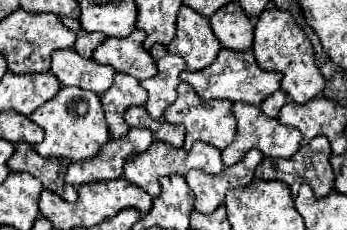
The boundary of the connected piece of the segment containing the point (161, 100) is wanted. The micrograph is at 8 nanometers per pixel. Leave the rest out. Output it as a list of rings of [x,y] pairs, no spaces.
[[[154,44],[150,54],[158,66],[158,74],[150,80],[144,80],[142,86],[148,90],[148,102],[146,102],[148,114],[154,120],[160,120],[164,110],[176,100],[180,72],[186,68],[186,62],[182,60],[182,56],[170,54],[162,44]]]

